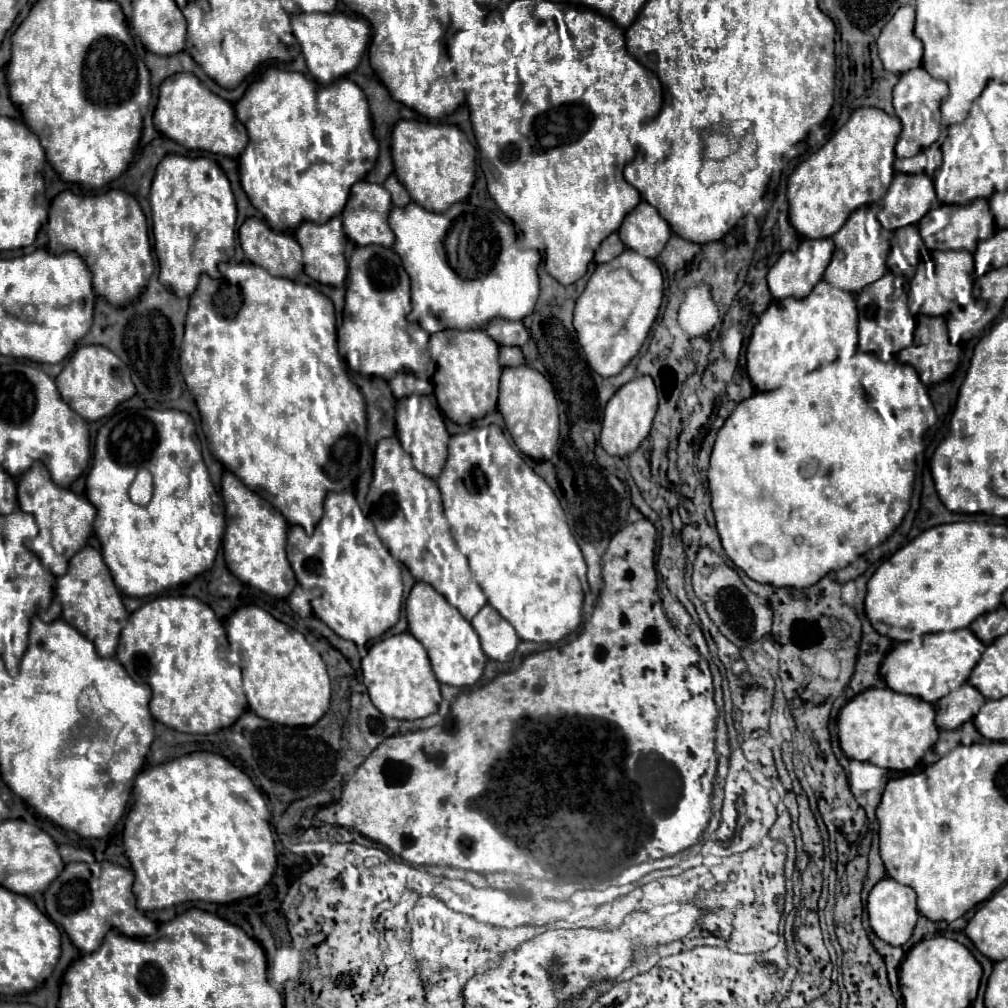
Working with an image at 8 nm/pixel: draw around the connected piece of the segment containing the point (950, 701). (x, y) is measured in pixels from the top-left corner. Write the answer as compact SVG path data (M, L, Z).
M963 684L961 688L953 690L951 694L943 696L941 700L937 700L933 704L935 712L937 712L937 726L945 728L945 730L953 730L965 722L969 722L979 708L985 704L985 698L981 696L981 692L977 692L977 688L973 688L971 684Z

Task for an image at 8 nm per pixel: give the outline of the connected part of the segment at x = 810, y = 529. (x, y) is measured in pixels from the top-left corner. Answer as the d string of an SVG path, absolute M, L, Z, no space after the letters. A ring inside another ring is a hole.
M843 334L843 338L841 338L841 342L839 342L839 356L837 356L837 360L835 360L835 362L833 362L833 364L823 364L823 366L819 366L819 368L817 368L817 369L819 369L819 370L805 370L805 368L803 368L803 366L795 366L795 368L793 368L793 370L791 370L791 372L787 372L787 376L785 376L785 378L783 378L783 384L781 384L781 386L779 386L779 388L777 388L777 390L767 390L767 392L759 392L759 390L757 390L757 388L755 388L755 384L753 384L753 382L751 382L751 383L752 383L752 385L753 385L753 394L752 394L752 396L751 396L751 398L747 398L747 400L743 400L743 402L741 402L741 404L739 404L739 406L737 406L737 408L735 408L735 412L733 412L733 414L731 414L731 416L729 416L729 418L727 418L727 422L725 422L725 424L723 424L723 428L721 428L721 430L719 430L719 436L717 436L717 440L715 440L715 448L713 448L713 454L711 454L711 466L709 466L709 469L708 469L708 472L707 472L707 481L708 481L708 484L709 484L709 490L711 490L711 506L713 506L713 512L715 512L715 522L717 522L717 530L719 530L719 536L721 536L721 542L723 542L723 548L725 548L725 552L727 552L727 556L729 556L729 558L731 558L731 560L733 560L733 564L735 564L735 566L737 566L737 568L741 568L741 570L743 570L743 572L745 572L745 574L747 574L747 576L749 576L749 578L751 578L751 580L755 580L755 582L761 582L761 584L773 584L773 586L793 586L793 588L805 588L805 586L811 586L811 584L815 584L815 582L817 582L817 580L821 580L821 578L823 578L823 576L825 576L825 574L827 574L827 572L831 572L831 570L841 570L841 568L845 568L845 566L847 566L847 564L851 564L851 562L855 562L855 560L857 560L857 558L859 558L859 556L863 556L863 554L865 554L865 552L867 552L867 550L871 550L871 548L875 548L875 546L879 546L879 544L881 544L881 542L885 542L885 540L887 540L887 538L889 538L889 536L891 536L891 534L893 534L893 532L895 532L895 528L897 528L897 526L899 526L899 524L901 524L901 520L903 520L903 516L905 516L905 514L907 514L907 510L909 510L909 500L911 500L911 492L913 492L913 480L915 480L915 458L917 458L917 454L921 454L921 452L923 452L923 434L925 434L925 430L927 430L927 428L931 428L931 426L933 426L933 424L935 424L935 422L937 422L937 414L935 414L935 408L933 408L933 402L931 402L931 400L929 400L929 394L927 394L927 388L925 388L925 386L923 386L923 384L921 384L921 380L919 380L919 374L917 374L917 372L915 372L915 370L913 370L913 368L911 368L911 366L907 366L907 364L901 364L901 362L895 362L895 360L893 360L893 362L883 362L883 360L877 360L877 356L873 356L873 354L867 354L867 352L857 352L857 354L855 354L855 353L856 353L856 352L853 352L853 334L849 334L849 336L847 336L847 334Z

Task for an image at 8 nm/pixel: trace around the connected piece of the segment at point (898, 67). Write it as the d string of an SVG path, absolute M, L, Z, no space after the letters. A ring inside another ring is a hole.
M901 6L889 20L889 24L885 24L881 36L877 38L877 48L883 66L893 74L905 74L921 66L923 44L913 34L913 28L915 28L915 8Z

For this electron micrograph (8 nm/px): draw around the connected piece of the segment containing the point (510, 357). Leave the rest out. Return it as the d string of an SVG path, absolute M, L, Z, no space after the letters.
M501 346L499 354L501 354L501 364L503 366L521 366L521 364L525 364L523 352L517 346Z

